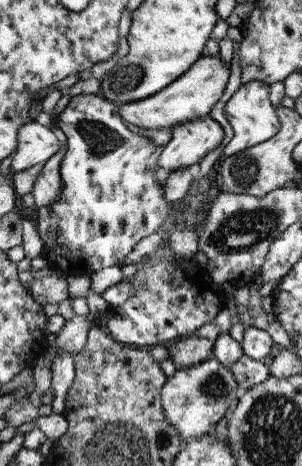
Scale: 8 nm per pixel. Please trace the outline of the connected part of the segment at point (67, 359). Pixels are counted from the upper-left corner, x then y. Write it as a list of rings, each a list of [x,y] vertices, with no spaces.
[[[59,353],[52,360],[52,387],[55,389],[51,404],[53,414],[62,414],[68,388],[75,378],[74,356],[71,353]]]

